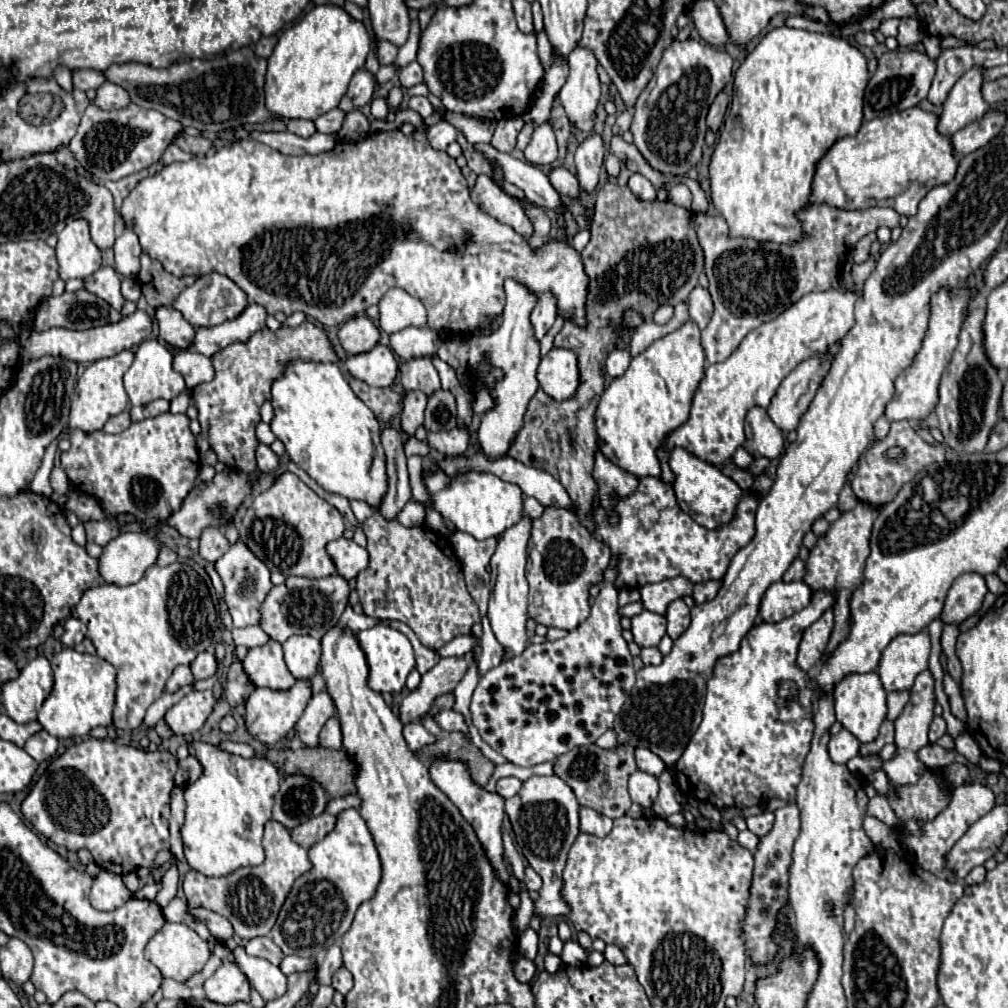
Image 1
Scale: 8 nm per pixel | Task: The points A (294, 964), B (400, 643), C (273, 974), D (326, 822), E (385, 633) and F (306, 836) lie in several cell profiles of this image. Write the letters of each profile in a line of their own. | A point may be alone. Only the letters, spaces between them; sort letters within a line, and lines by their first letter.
A
B E
C
D F

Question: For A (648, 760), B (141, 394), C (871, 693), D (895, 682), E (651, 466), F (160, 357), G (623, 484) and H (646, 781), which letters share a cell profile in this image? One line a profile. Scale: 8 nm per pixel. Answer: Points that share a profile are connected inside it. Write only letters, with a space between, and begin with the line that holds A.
A
B F
C
D
E
G
H

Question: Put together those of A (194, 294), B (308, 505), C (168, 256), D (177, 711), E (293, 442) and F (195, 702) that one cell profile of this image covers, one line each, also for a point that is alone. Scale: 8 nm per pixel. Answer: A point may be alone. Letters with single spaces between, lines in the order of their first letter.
A
B
C
D F
E

